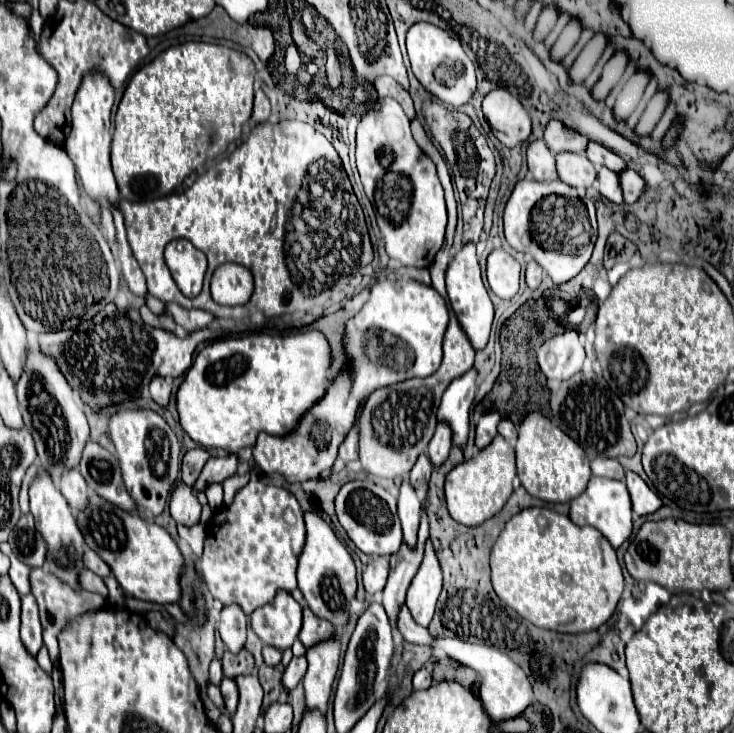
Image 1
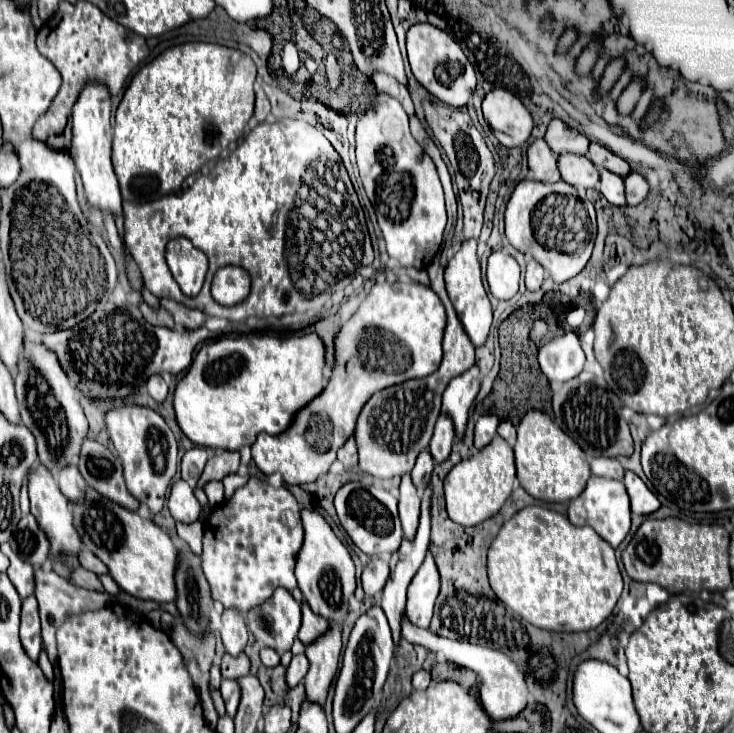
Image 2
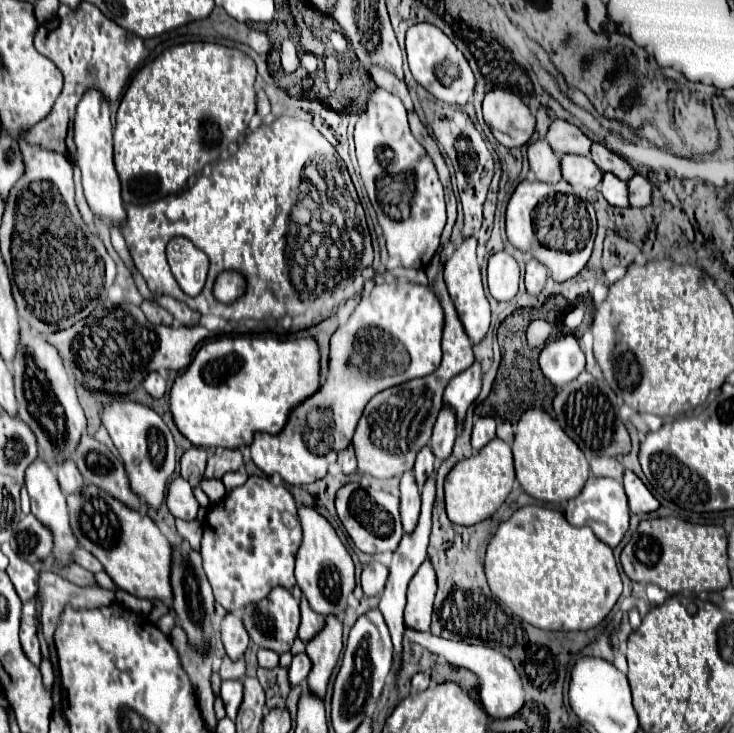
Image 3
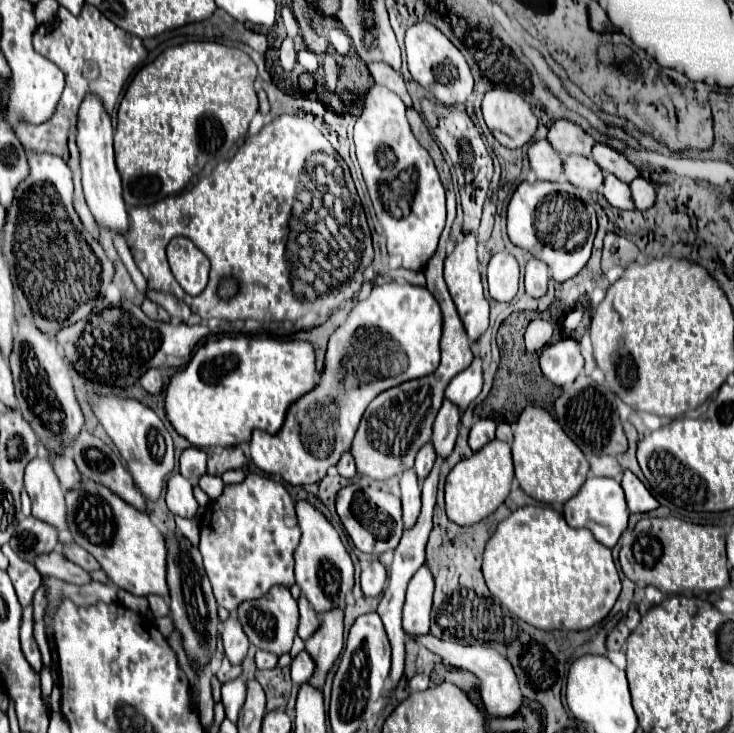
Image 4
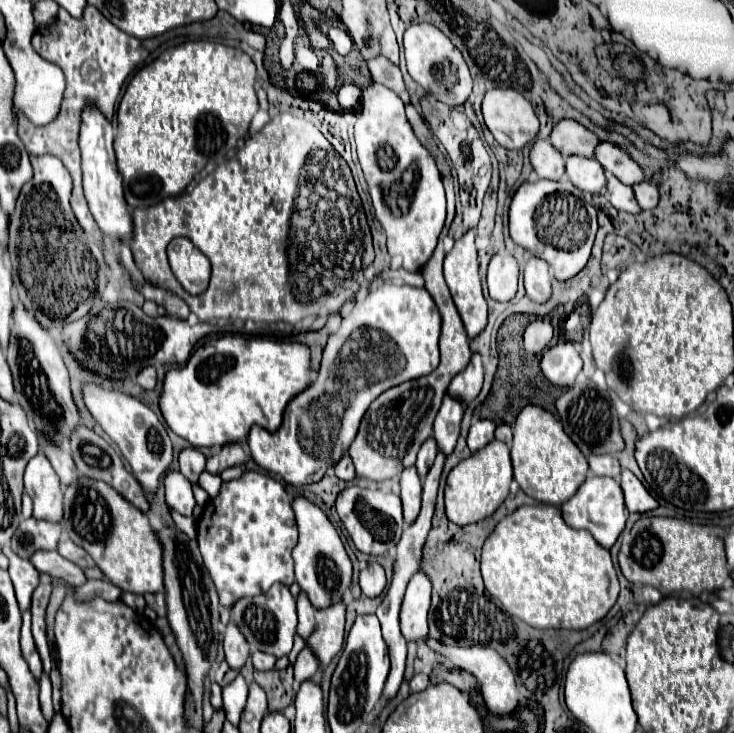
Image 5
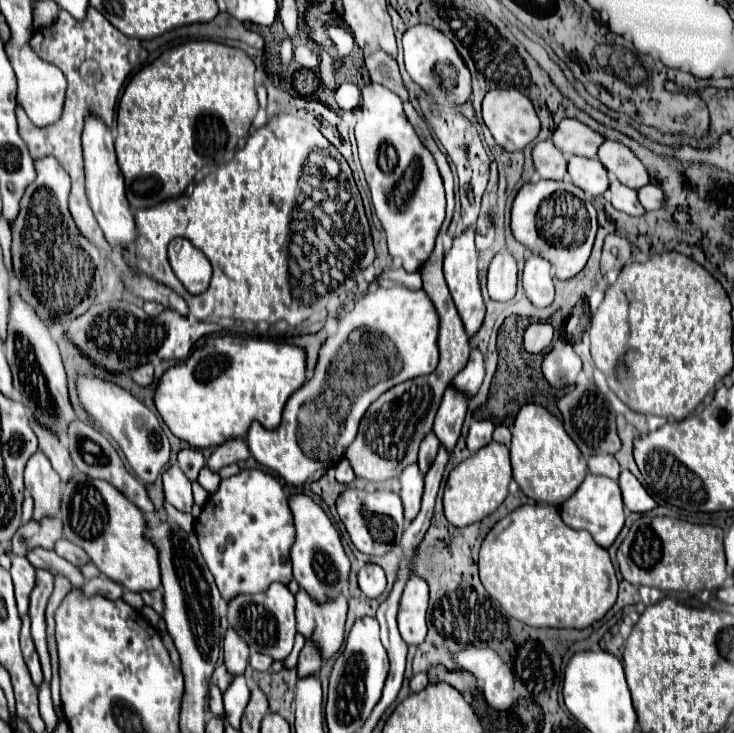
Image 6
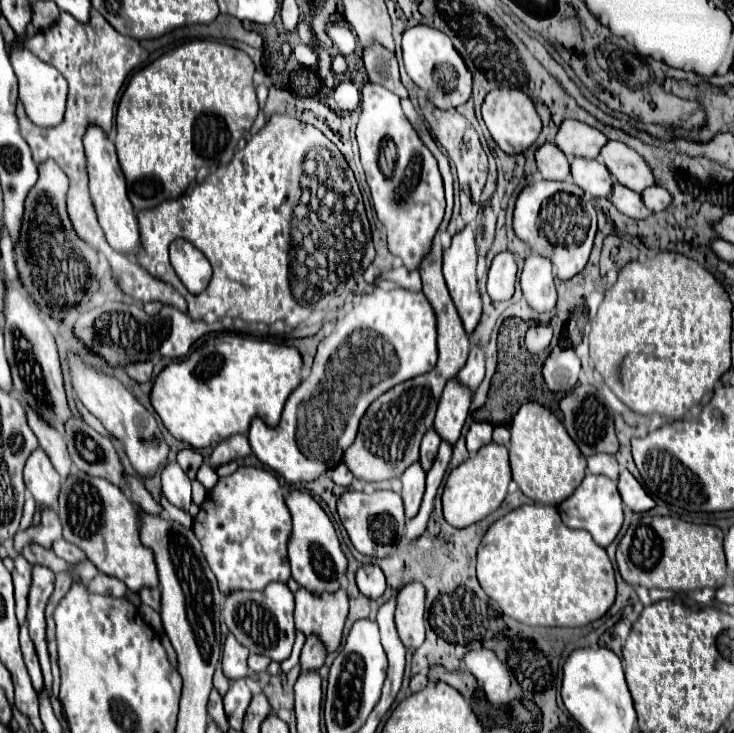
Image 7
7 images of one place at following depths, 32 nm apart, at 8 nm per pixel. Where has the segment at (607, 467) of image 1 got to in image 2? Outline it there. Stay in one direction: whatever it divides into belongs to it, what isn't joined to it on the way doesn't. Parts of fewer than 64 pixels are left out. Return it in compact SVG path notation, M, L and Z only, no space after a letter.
M594 458L590 462L590 468L592 468L594 476L606 476L606 478L614 478L614 480L624 478L624 468L620 466L620 462L616 458Z

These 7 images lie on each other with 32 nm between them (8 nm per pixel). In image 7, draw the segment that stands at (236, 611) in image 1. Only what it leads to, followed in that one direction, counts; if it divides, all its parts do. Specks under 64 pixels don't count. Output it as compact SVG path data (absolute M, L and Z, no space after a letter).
M226 636L224 642L224 656L222 656L222 670L230 680L238 680L248 676L248 648L244 648L234 636Z

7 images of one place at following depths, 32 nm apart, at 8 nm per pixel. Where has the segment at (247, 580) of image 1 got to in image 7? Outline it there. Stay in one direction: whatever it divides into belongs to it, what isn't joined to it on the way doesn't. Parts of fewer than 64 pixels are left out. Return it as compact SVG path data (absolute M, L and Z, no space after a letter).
M240 466L232 476L220 478L216 488L206 496L198 516L192 526L196 538L202 544L202 554L218 580L218 588L224 596L234 590L250 590L260 592L270 582L288 582L290 580L290 564L288 564L288 536L292 534L292 518L288 506L284 502L282 488L276 476L264 468L248 468Z

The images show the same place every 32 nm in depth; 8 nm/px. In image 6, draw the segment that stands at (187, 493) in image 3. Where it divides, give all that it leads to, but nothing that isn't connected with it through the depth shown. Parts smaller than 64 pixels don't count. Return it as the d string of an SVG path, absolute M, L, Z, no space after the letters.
M172 466L162 474L162 480L164 480L166 502L172 504L176 510L190 514L194 506L194 498L190 490L190 480L184 476L184 472L178 466Z

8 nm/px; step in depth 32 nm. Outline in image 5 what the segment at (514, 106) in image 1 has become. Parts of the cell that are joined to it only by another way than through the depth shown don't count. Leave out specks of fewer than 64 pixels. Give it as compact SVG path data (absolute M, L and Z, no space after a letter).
M494 88L486 92L482 114L496 142L508 150L524 148L536 138L538 118L532 104L512 88Z

